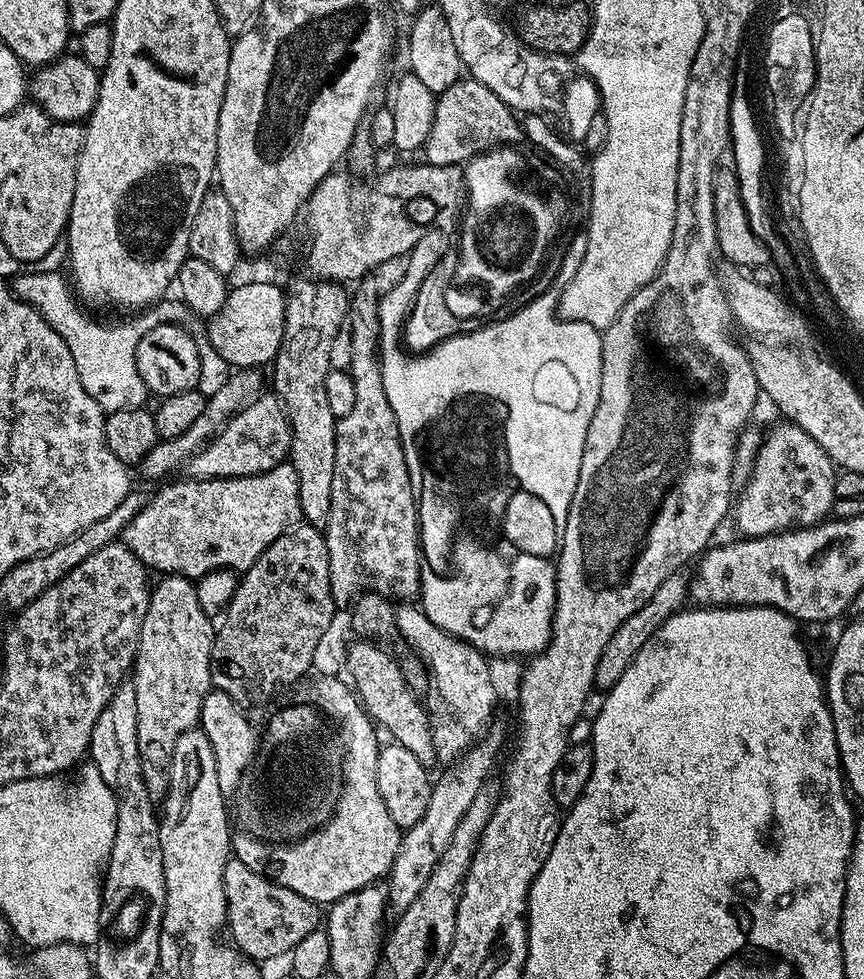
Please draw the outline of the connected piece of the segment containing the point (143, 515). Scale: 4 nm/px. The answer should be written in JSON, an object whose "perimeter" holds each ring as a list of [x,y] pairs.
{"perimeter":[[[290,462],[274,466],[269,472],[263,472],[260,476],[229,476],[226,480],[183,479],[176,480],[173,484],[168,484],[169,482],[161,483],[157,487],[161,488],[156,493],[153,491],[149,495],[146,506],[142,506],[142,510],[138,510],[138,514],[134,514],[132,521],[124,527],[122,543],[140,559],[140,563],[144,565],[145,569],[151,570],[153,573],[156,571],[160,572],[156,574],[179,574],[187,576],[193,582],[217,570],[231,570],[237,574],[243,574],[247,568],[254,566],[254,562],[267,550],[270,542],[274,542],[283,532],[287,532],[289,528],[293,527],[301,519],[300,503],[298,502],[298,474]]]}

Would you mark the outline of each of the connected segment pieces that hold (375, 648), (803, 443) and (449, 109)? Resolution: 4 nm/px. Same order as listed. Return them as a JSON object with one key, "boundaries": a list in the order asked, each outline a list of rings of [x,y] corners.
{"boundaries":[[[[358,640],[355,641],[356,644],[351,643],[349,645],[348,650],[348,656],[346,658],[346,672],[349,673],[352,680],[352,686],[356,693],[356,695],[359,697],[361,704],[363,707],[367,710],[368,716],[371,717],[371,719],[384,731],[384,729],[391,735],[389,736],[395,743],[400,744],[406,748],[406,750],[409,750],[416,758],[418,758],[418,762],[420,762],[424,768],[427,769],[433,769],[434,766],[437,765],[438,758],[437,758],[437,750],[436,747],[433,745],[433,734],[432,734],[432,720],[429,714],[429,711],[420,704],[419,700],[416,698],[417,693],[409,686],[409,684],[405,680],[403,667],[399,664],[398,660],[394,660],[384,649],[385,647],[382,647],[381,645],[378,645],[377,643],[374,643],[373,641],[365,641],[365,640]]],[[[780,422],[777,428],[772,428],[768,432],[768,437],[759,441],[756,450],[756,459],[750,465],[752,473],[748,476],[748,481],[744,484],[744,489],[739,489],[738,495],[734,500],[734,516],[736,512],[736,528],[741,537],[749,538],[752,536],[769,536],[775,532],[788,532],[792,528],[809,528],[812,524],[823,524],[825,520],[833,515],[832,504],[836,501],[836,477],[838,469],[836,463],[830,458],[830,454],[826,454],[826,450],[822,450],[822,446],[818,446],[818,442],[814,442],[814,438],[810,438],[810,434],[806,434],[806,430],[802,430],[797,424],[789,424]]],[[[461,78],[436,96],[434,122],[422,156],[434,166],[464,166],[480,153],[501,146],[516,146],[519,140],[524,139],[524,129],[517,113],[508,108],[506,102],[494,94],[494,90],[486,90],[486,86],[477,80]]]]}

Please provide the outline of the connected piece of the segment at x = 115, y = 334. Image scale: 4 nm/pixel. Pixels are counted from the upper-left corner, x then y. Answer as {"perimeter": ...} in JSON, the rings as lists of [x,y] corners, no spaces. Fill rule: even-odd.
{"perimeter":[[[161,298],[155,304],[139,311],[130,322],[116,326],[112,324],[99,324],[87,316],[85,309],[74,308],[72,312],[43,312],[42,318],[66,342],[70,350],[70,358],[74,358],[74,366],[78,370],[78,378],[82,386],[86,386],[86,394],[98,402],[103,412],[117,412],[122,409],[143,407],[149,399],[150,393],[137,366],[138,343],[155,326],[177,324],[187,331],[198,346],[199,380],[196,389],[205,398],[213,396],[222,390],[222,386],[229,380],[232,367],[226,362],[218,350],[210,342],[207,321],[196,316],[188,306],[179,298]]]}

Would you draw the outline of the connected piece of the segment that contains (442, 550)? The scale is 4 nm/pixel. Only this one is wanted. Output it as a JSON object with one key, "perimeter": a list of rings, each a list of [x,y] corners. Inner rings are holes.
{"perimeter":[[[425,238],[413,246],[407,257],[408,265],[404,268],[404,277],[389,290],[388,296],[379,297],[380,309],[380,342],[378,354],[380,357],[380,369],[382,370],[382,386],[386,390],[386,398],[390,401],[390,408],[394,410],[394,418],[398,422],[398,430],[402,438],[403,454],[406,458],[407,472],[418,489],[418,516],[420,521],[420,551],[422,563],[420,566],[420,595],[419,603],[424,613],[446,634],[457,636],[459,640],[465,640],[471,648],[477,648],[489,657],[515,657],[531,658],[538,652],[543,652],[548,645],[548,639],[552,637],[552,615],[556,609],[556,566],[551,559],[541,556],[527,556],[519,559],[512,558],[512,538],[506,530],[506,515],[509,515],[512,504],[512,495],[519,490],[520,484],[532,496],[542,498],[546,505],[550,506],[551,513],[562,519],[568,516],[568,507],[572,501],[574,490],[578,486],[578,474],[582,466],[582,450],[586,442],[586,430],[590,430],[590,418],[594,418],[594,410],[600,401],[602,390],[602,332],[601,329],[590,326],[586,322],[570,322],[562,320],[558,315],[558,296],[555,291],[549,290],[534,298],[525,308],[520,308],[512,316],[505,320],[493,320],[483,328],[467,332],[461,336],[445,338],[441,344],[436,344],[432,349],[423,354],[409,354],[402,343],[404,336],[404,323],[408,320],[408,314],[412,310],[412,301],[416,299],[416,291],[424,287],[424,280],[433,271],[432,255],[440,248],[440,244],[431,238]],[[487,391],[493,394],[503,394],[504,400],[510,401],[512,417],[515,419],[511,426],[496,424],[496,418],[500,416],[496,412],[480,412],[472,418],[464,414],[464,392]]]}

